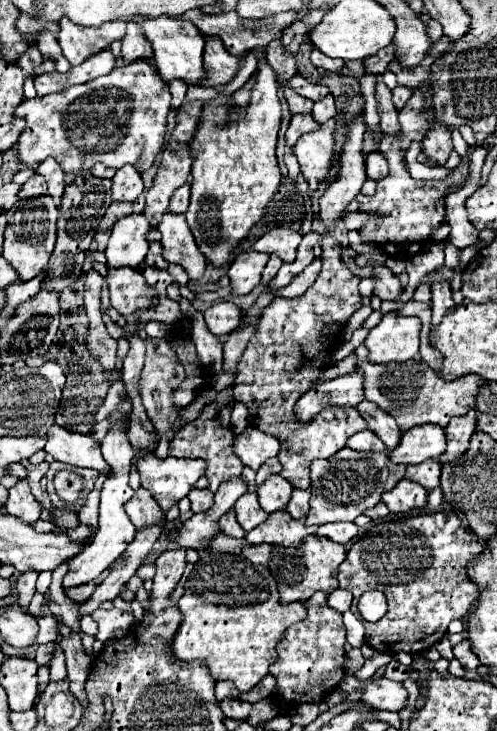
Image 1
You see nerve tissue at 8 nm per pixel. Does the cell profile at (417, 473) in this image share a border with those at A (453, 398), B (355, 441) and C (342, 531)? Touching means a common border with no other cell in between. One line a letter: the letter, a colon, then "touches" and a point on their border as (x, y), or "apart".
A: apart
B: apart
C: apart

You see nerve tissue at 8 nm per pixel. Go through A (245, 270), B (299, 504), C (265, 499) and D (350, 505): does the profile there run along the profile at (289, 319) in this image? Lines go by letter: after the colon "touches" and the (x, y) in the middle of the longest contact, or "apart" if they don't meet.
A: apart
B: touches (301, 488)
C: touches (287, 480)
D: touches (321, 458)

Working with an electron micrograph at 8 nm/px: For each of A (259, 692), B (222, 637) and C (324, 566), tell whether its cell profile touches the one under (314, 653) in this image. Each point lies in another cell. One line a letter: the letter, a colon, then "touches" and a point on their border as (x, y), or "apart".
A: touches (274, 681)
B: touches (283, 636)
C: touches (313, 594)

